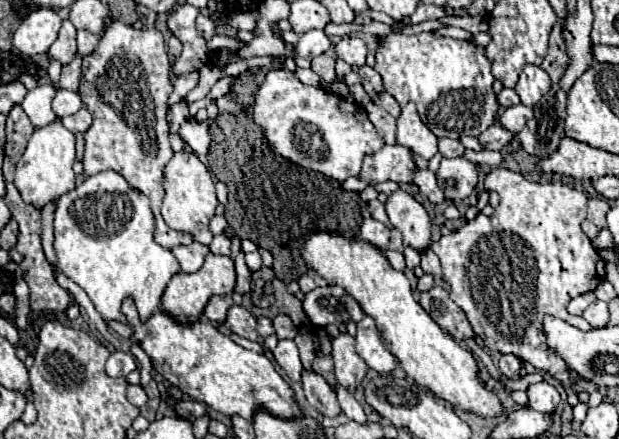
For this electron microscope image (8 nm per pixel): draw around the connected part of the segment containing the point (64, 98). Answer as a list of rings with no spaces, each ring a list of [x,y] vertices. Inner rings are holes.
[[[57,89],[57,95],[53,99],[53,111],[57,113],[59,119],[77,113],[83,107],[79,95],[75,91],[65,91],[65,89]]]

